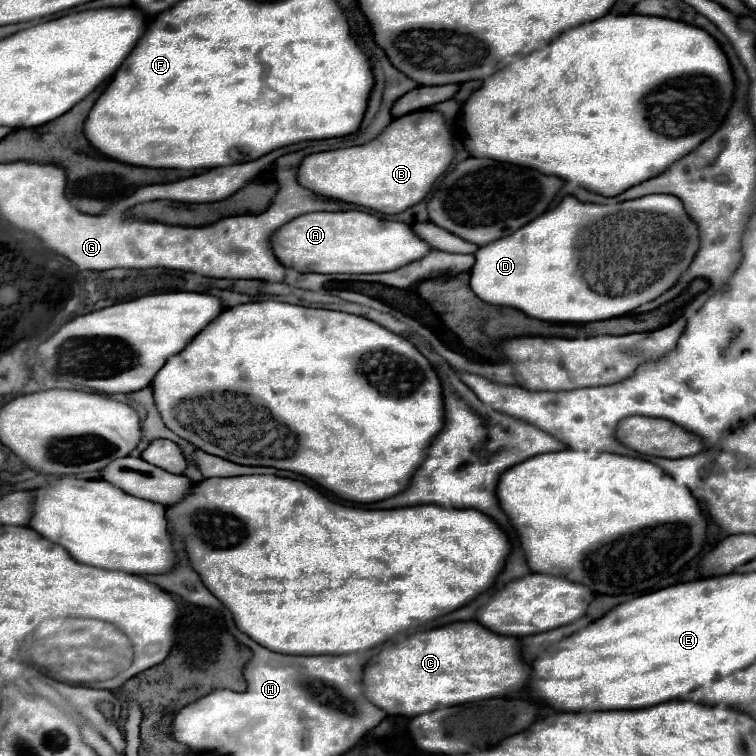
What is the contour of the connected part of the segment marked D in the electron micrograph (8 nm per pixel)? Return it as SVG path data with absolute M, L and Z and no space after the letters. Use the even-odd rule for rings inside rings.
M652 194L652 196L642 196L636 200L628 200L628 202L618 202L612 206L604 206L604 204L582 204L578 202L574 196L566 196L556 208L544 212L542 216L534 218L530 224L522 226L518 232L496 240L494 244L486 244L480 246L476 256L476 264L470 270L470 288L472 292L494 306L510 306L516 310L522 310L526 316L538 318L538 320L546 320L546 322L574 322L574 324L584 324L584 322L596 322L596 320L608 320L608 318L616 318L616 316L624 316L628 312L632 312L634 308L638 308L640 304L646 304L654 298L658 298L662 292L666 292L668 288L674 286L674 282L680 278L680 274L690 266L694 254L698 250L698 228L696 224L688 218L688 214L682 208L682 202L676 196L666 196L666 194Z

